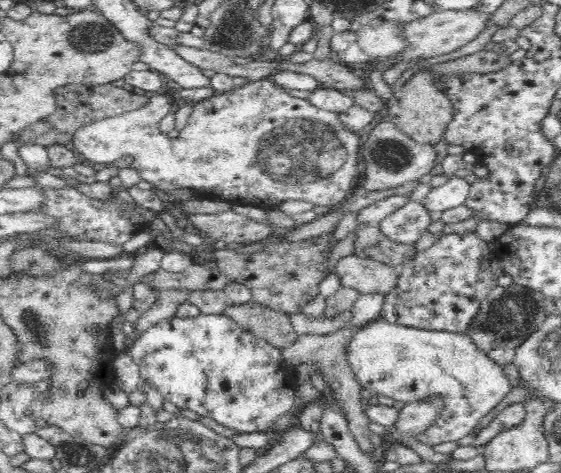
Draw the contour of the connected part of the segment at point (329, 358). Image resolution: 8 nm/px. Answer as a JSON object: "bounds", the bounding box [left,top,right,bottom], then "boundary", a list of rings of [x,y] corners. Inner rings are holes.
{"bounds":[281,321,377,456],"boundary":[[[366,321],[358,325],[348,324],[342,329],[329,334],[298,335],[294,344],[281,348],[281,353],[284,356],[285,362],[290,364],[290,366],[296,366],[304,362],[304,364],[309,364],[311,368],[321,372],[327,383],[327,387],[333,391],[336,399],[338,399],[340,407],[346,409],[348,427],[350,427],[350,431],[356,437],[360,448],[362,451],[366,451],[366,453],[374,456],[374,448],[377,447],[377,444],[372,432],[368,428],[370,420],[363,414],[363,407],[360,403],[361,397],[359,395],[362,389],[348,362],[348,344],[352,342],[352,336],[354,336],[355,332],[358,332],[366,324]]]}

